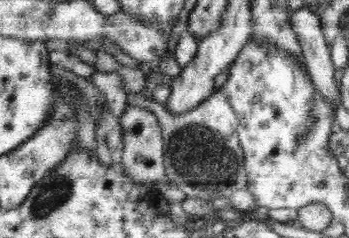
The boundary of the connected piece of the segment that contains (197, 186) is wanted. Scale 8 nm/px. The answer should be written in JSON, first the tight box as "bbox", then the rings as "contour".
{"bbox":[126,91,246,200],"contour":[[[218,91],[184,115],[172,115],[165,105],[149,100],[141,93],[126,94],[129,104],[148,109],[157,116],[162,127],[166,175],[186,196],[214,200],[227,196],[234,183],[246,183],[245,156],[237,135],[240,123],[226,94]]]}

